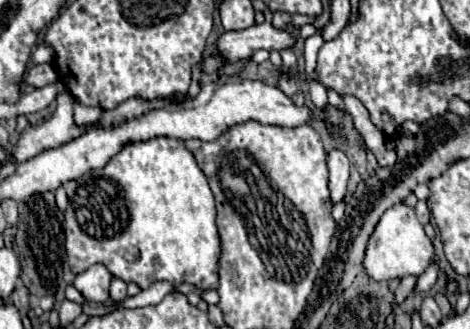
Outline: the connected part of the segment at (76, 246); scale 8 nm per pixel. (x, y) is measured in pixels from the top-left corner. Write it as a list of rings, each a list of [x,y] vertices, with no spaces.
[[[157,137],[143,143],[131,143],[103,169],[89,171],[79,179],[65,183],[65,191],[69,197],[65,213],[65,249],[69,269],[75,275],[101,263],[113,277],[123,279],[125,283],[137,283],[139,289],[147,289],[157,281],[169,281],[171,285],[191,283],[199,291],[217,289],[221,239],[215,223],[215,201],[205,173],[181,139]]]

